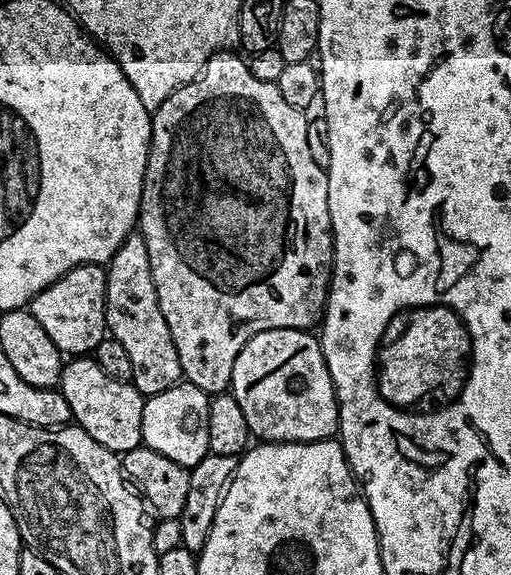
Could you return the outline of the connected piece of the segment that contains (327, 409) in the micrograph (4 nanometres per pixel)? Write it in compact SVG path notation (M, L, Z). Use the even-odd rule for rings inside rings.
M273 329L272 331L260 331L252 339L248 339L248 343L244 343L244 347L240 351L240 355L236 355L236 363L232 367L232 375L230 376L229 392L234 394L236 403L240 403L240 408L244 410L244 419L248 419L248 427L251 434L255 438L261 439L263 442L271 441L325 441L333 438L338 431L338 396L334 390L332 383L332 375L326 366L326 360L322 354L321 340L313 332L305 329Z

